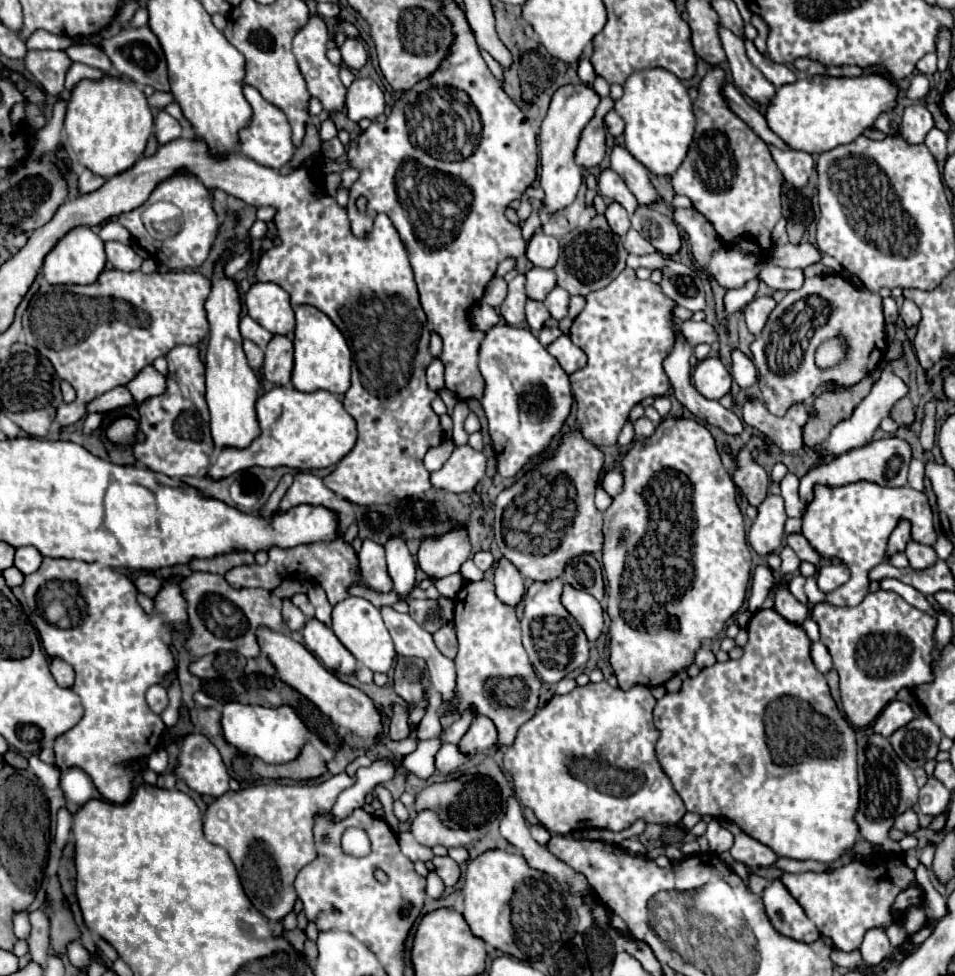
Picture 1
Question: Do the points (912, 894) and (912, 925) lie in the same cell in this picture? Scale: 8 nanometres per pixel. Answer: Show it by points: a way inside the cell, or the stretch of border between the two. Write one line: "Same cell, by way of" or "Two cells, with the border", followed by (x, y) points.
Two cells, with the border (900, 916), (911, 905), (917, 906), (922, 904)

